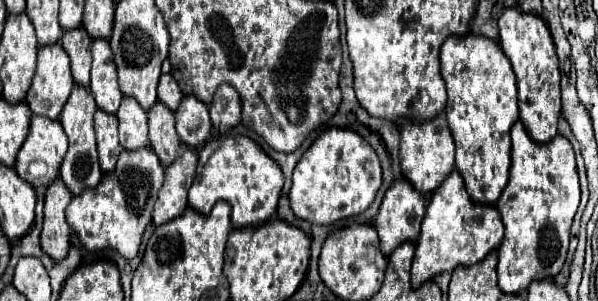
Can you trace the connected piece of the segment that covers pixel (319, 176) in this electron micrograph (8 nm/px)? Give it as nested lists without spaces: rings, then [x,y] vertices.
[[[330,128],[312,142],[296,164],[290,188],[290,206],[302,220],[312,224],[332,224],[364,212],[374,202],[380,184],[380,160],[366,138],[348,128]]]

